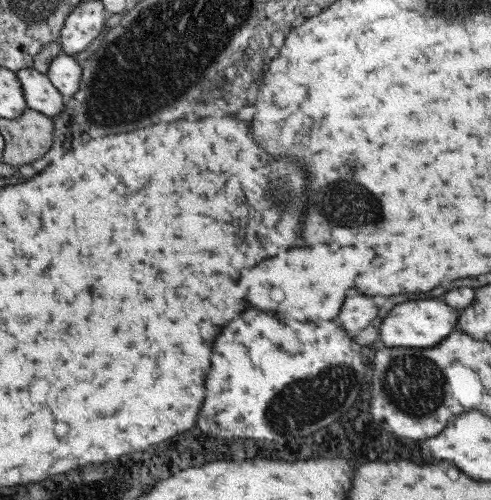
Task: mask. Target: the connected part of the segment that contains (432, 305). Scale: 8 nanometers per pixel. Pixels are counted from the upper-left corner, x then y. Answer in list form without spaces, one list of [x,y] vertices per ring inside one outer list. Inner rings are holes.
[[[442,297],[427,298],[422,301],[408,301],[396,305],[390,315],[380,325],[380,335],[384,347],[416,347],[430,348],[438,345],[442,339],[446,339],[450,333],[458,328],[460,309],[452,308],[446,304]],[[402,337],[402,339],[400,339]]]

